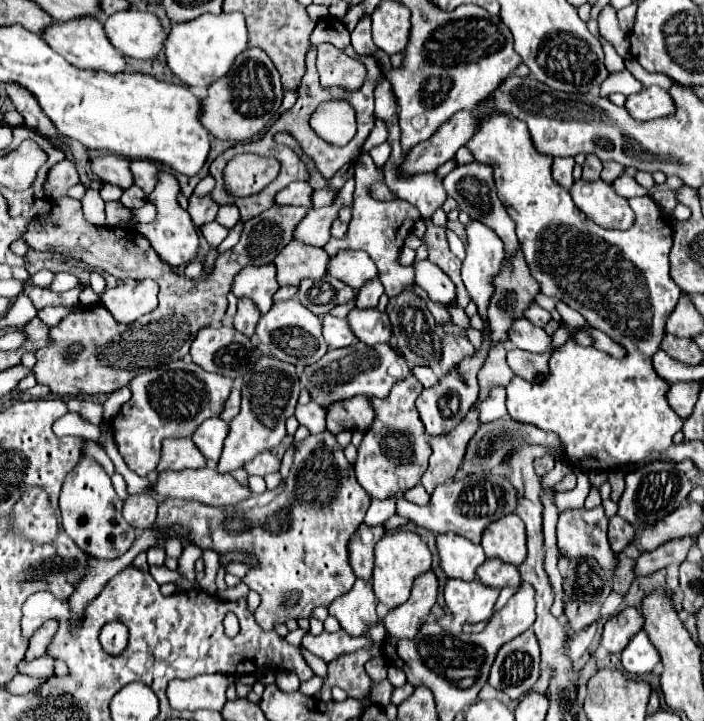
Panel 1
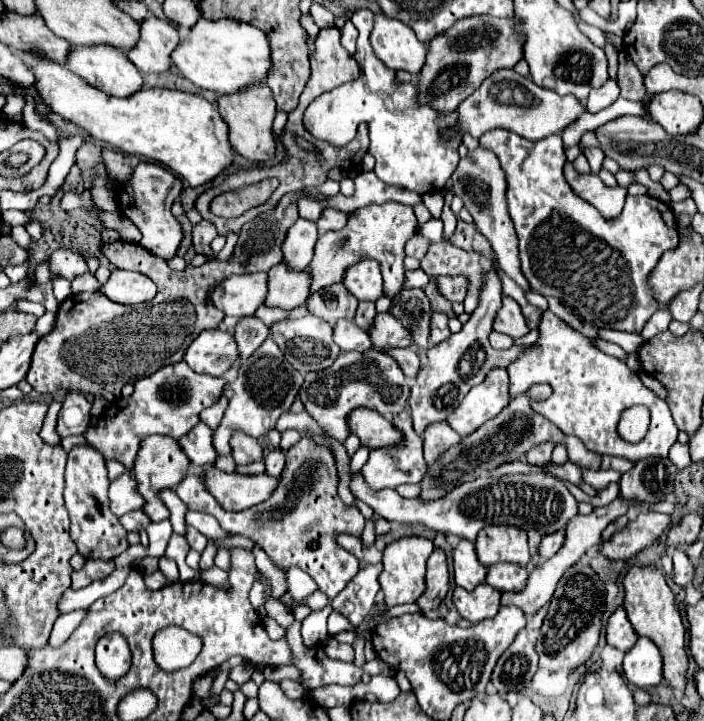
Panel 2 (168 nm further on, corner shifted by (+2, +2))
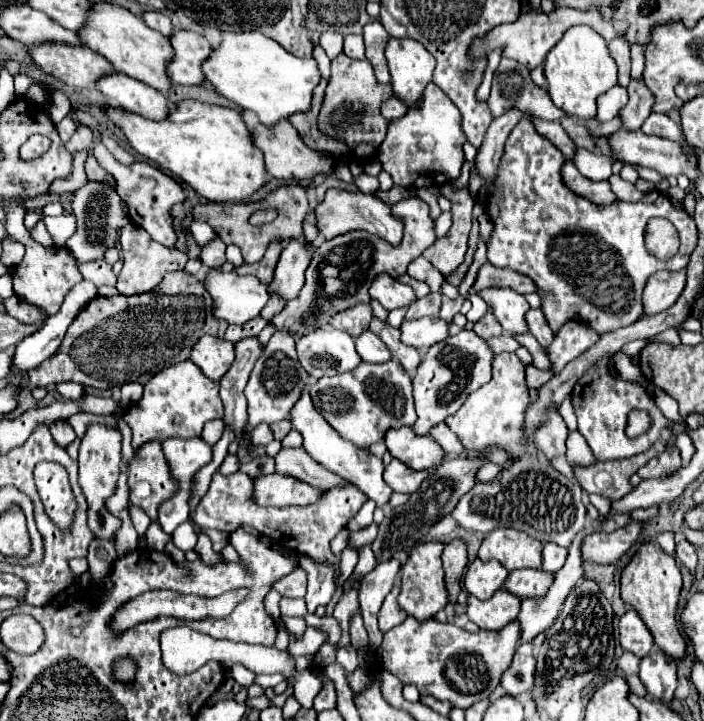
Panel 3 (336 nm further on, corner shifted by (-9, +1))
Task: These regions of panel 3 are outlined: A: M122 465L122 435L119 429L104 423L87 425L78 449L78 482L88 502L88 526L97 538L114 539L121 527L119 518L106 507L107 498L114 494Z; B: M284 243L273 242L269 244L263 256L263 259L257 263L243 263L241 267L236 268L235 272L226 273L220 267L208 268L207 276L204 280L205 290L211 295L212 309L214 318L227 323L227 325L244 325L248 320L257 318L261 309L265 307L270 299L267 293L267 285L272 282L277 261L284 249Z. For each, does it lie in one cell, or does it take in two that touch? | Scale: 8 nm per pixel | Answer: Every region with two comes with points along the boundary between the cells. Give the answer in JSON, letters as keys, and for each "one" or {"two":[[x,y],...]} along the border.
{"A":"one","B":{"two":[[235,272],[254,275],[266,285]]}}

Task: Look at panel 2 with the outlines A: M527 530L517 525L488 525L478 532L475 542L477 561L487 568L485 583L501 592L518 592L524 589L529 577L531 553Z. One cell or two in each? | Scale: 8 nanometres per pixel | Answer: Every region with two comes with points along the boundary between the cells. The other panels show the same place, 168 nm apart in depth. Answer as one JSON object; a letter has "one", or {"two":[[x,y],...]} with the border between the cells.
{"A":{"two":[[529,567],[515,562],[500,561],[491,564],[487,568]]}}

